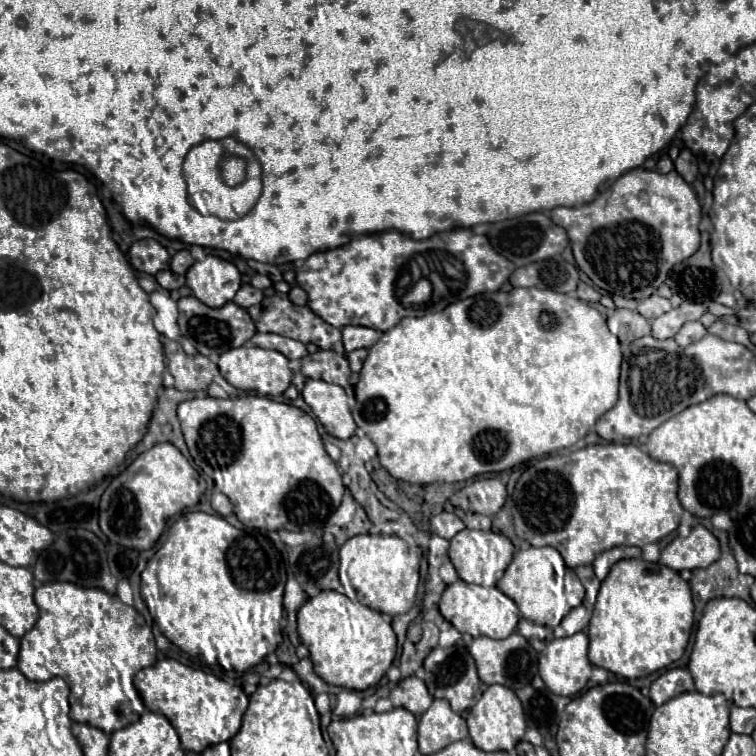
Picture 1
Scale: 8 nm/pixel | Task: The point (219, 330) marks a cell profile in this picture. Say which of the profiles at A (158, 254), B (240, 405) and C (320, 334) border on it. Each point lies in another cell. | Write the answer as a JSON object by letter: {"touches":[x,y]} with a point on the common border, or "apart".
{"A":"apart","B":"apart","C":{"touches":[252,319]}}

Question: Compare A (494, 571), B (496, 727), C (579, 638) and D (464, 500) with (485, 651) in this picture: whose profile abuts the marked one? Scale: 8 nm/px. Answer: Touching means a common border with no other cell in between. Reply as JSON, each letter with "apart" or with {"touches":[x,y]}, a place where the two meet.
{"A":"apart","B":{"touches":[501,684]},"C":{"touches":[537,662]},"D":"apart"}

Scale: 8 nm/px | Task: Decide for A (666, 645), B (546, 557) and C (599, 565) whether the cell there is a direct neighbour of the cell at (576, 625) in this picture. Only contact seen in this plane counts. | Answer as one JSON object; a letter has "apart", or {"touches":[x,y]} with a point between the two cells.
{"A":{"touches":[589,620]},"B":{"touches":[567,614]},"C":"apart"}

